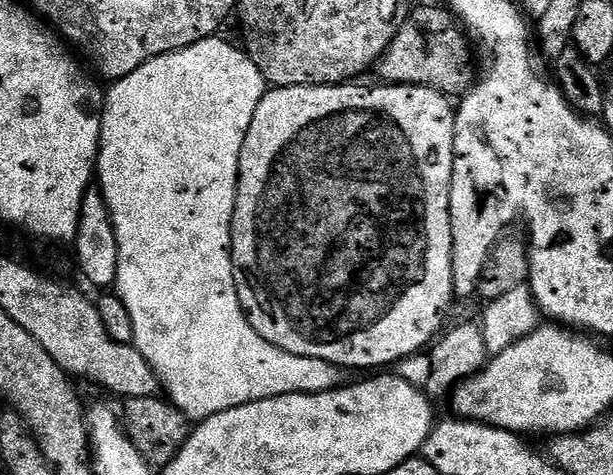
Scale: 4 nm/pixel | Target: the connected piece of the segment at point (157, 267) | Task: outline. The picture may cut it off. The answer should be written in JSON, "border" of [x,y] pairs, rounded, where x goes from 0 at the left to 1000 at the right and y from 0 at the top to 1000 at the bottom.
{"border":[[[347,76],[330,84],[323,93],[316,93],[310,101],[297,101],[282,114],[258,118],[251,126],[232,135],[232,143],[212,152],[212,160],[188,166],[178,179],[183,183],[175,183],[170,200],[170,236],[166,242],[166,366],[170,358],[170,387],[166,385],[166,402],[178,438],[178,455],[183,459],[183,472],[191,493],[192,573],[188,604],[192,608],[199,640],[206,640],[206,657],[212,657],[212,674],[219,674],[219,724],[225,733],[225,741],[232,741],[232,749],[238,749],[245,775],[251,775],[254,796],[261,802],[261,821],[271,832],[272,844],[279,846],[308,884],[331,884],[349,876],[356,867],[369,867],[375,859],[388,859],[395,851],[408,851],[409,846],[434,842],[436,838],[460,834],[462,829],[530,829],[545,819],[545,800],[548,798],[543,789],[545,766],[538,766],[532,758],[519,758],[512,749],[480,749],[473,741],[467,741],[460,733],[440,724],[440,716],[427,716],[427,707],[421,707],[421,699],[414,699],[414,691],[408,682],[405,667],[398,663],[398,651],[388,632],[388,615],[382,598],[382,564],[378,562],[378,457],[382,455],[382,438],[385,436],[385,398],[388,396],[388,371],[392,368],[392,322],[395,320],[395,303],[401,295],[401,278],[408,269],[408,253],[414,253],[414,236],[432,202],[434,175],[427,152],[421,152],[421,143],[405,122],[403,112],[390,95],[385,97],[377,97],[375,91],[364,88],[359,76]]]}

